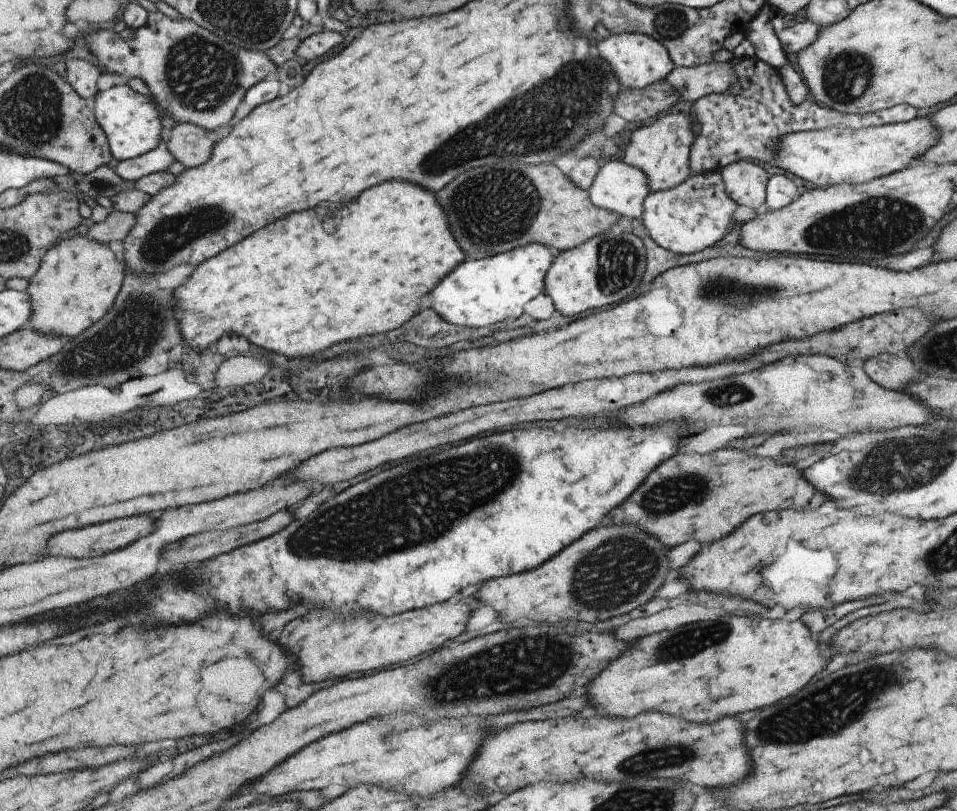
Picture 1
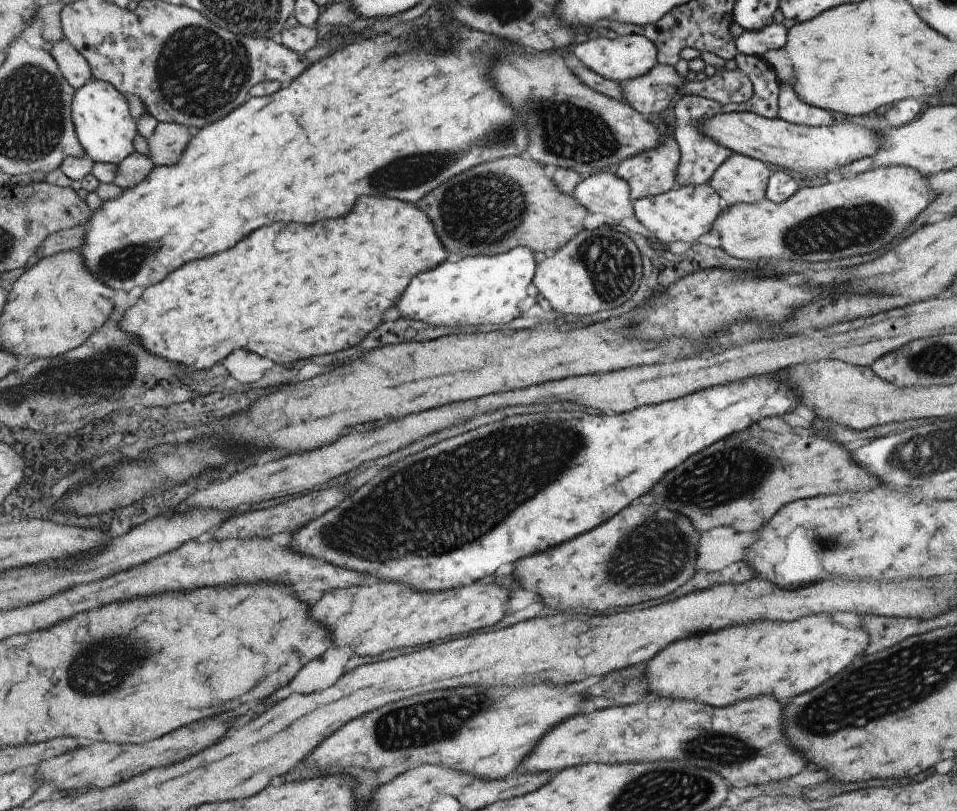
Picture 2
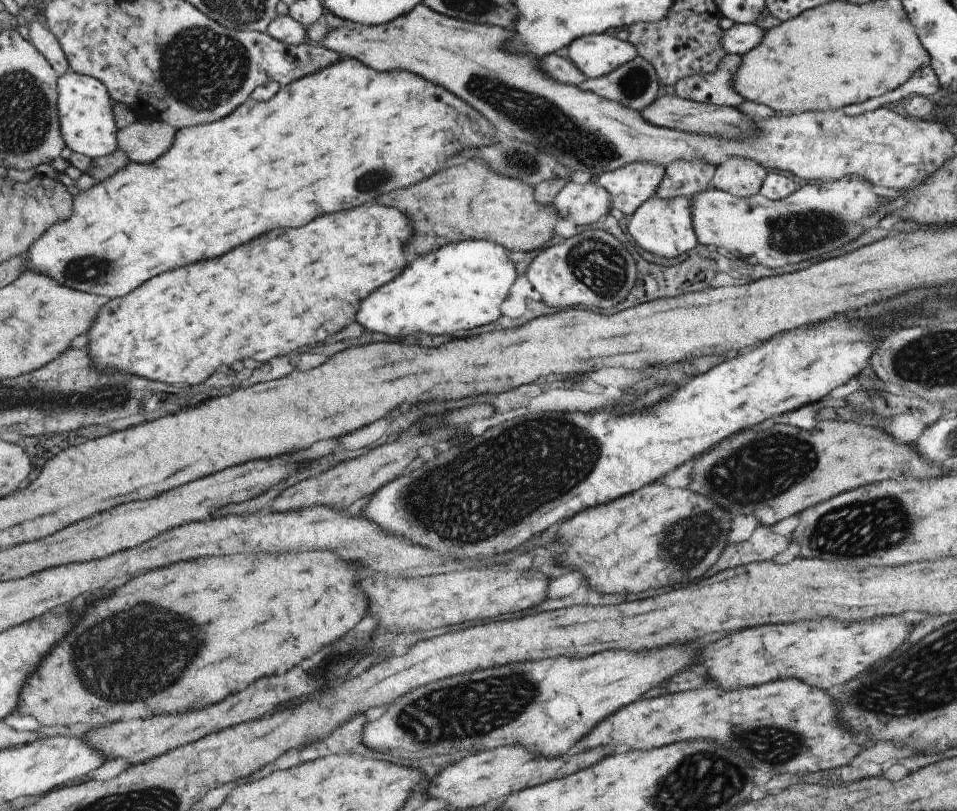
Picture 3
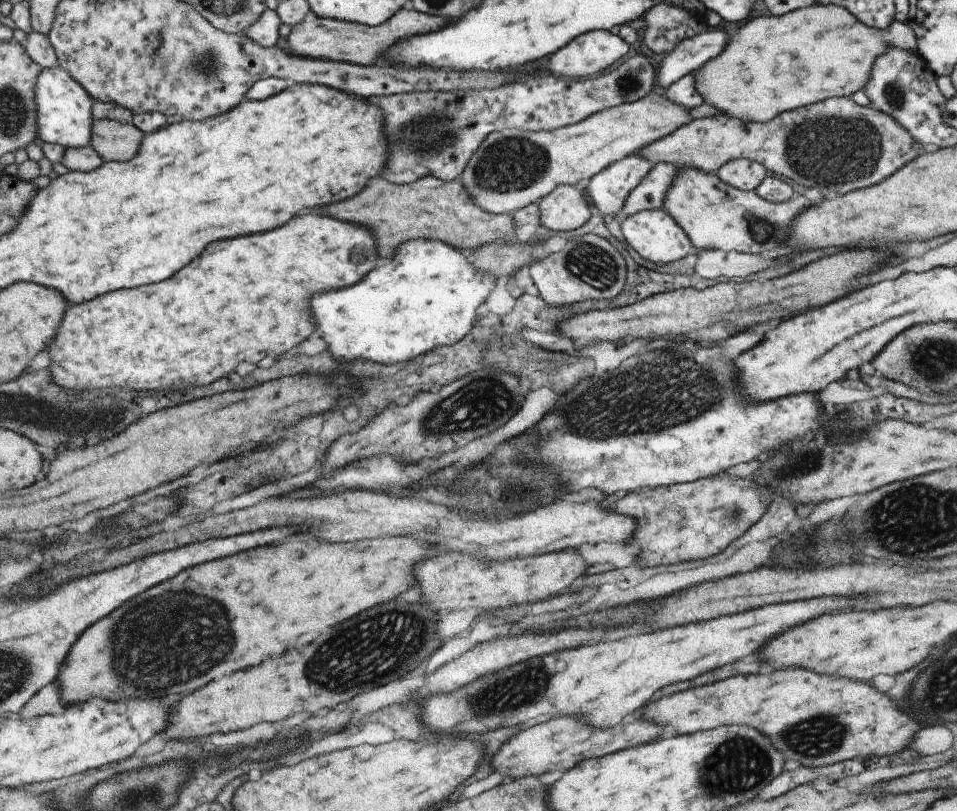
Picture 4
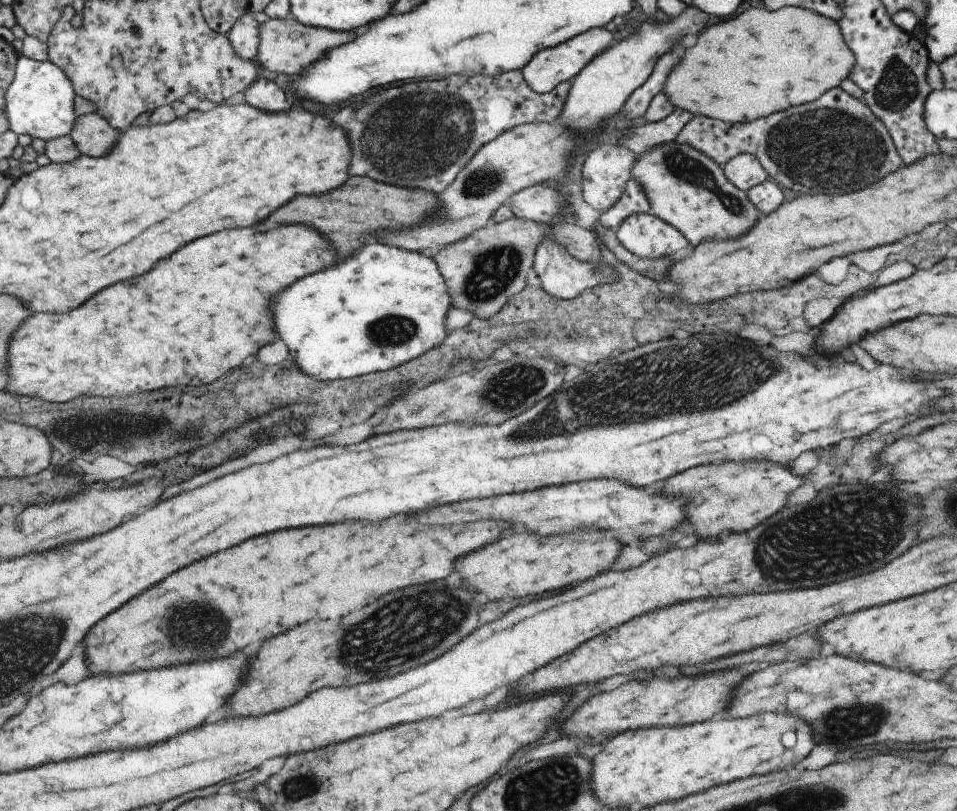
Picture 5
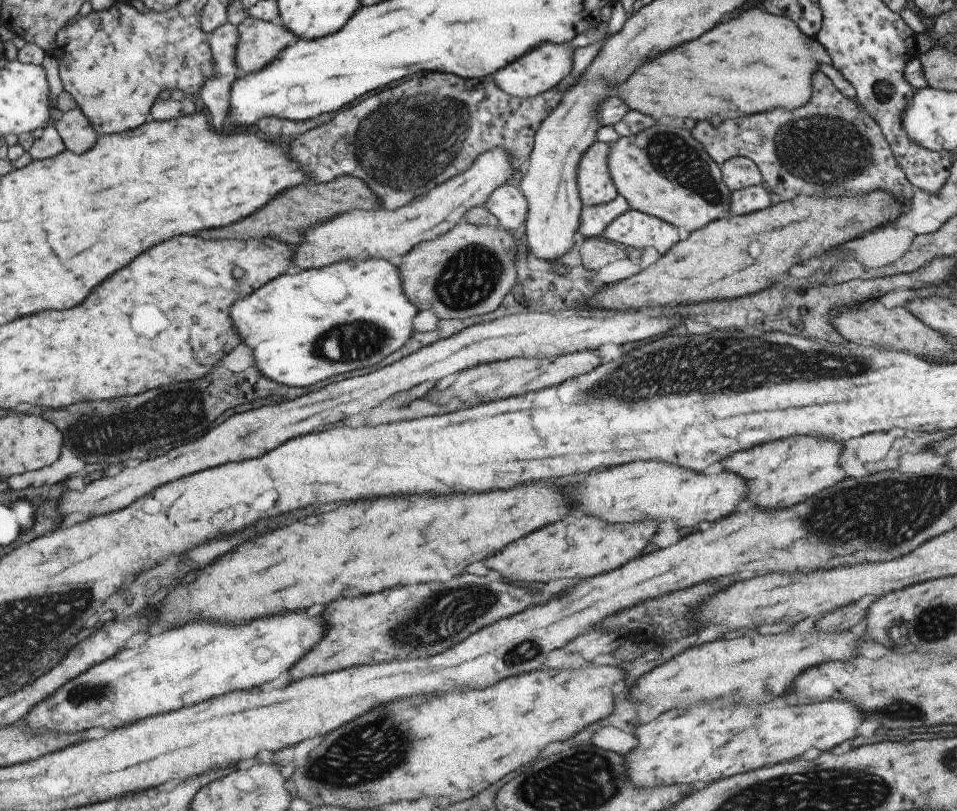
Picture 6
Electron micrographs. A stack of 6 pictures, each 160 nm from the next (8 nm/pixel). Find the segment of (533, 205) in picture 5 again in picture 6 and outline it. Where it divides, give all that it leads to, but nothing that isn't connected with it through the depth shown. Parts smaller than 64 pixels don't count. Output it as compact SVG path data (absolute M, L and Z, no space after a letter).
M511 184L498 186L481 207L498 220L498 226L507 230L515 230L526 221L528 206L525 197Z

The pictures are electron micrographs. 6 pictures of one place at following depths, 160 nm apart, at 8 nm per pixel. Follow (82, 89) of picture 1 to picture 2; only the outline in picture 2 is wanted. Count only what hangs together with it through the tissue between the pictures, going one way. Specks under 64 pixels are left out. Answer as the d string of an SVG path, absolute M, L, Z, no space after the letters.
M66 38L53 45L51 54L75 90L83 88L95 80L89 61Z

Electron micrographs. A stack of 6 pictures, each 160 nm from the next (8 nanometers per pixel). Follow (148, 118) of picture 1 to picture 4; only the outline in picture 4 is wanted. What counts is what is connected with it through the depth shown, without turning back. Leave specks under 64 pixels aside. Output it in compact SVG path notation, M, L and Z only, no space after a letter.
M61 66L43 69L38 80L38 125L41 141L63 145L66 149L80 149L94 140L94 102L90 92Z

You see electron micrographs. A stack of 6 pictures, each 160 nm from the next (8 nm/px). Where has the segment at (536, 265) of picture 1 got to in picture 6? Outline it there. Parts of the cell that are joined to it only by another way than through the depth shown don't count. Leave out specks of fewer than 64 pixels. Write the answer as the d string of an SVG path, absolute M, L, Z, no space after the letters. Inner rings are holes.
M355 258L279 276L259 290L251 292L247 298L235 302L229 314L243 342L253 348L253 367L274 383L295 388L309 386L335 374L345 374L355 368L375 366L392 352L401 349L405 341L415 333L412 324L418 312L418 308L410 302L402 289L397 265L376 258L357 262ZM325 346L339 348L341 352L335 352L339 358L327 358L325 354L331 352L325 352Z

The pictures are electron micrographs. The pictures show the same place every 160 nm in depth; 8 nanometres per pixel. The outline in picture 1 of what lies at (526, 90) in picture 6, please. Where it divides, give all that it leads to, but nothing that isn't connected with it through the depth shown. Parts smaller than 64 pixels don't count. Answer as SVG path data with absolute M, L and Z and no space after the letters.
M621 33L609 36L597 44L599 56L609 64L623 88L640 89L663 81L674 67L667 51L654 38L641 33Z

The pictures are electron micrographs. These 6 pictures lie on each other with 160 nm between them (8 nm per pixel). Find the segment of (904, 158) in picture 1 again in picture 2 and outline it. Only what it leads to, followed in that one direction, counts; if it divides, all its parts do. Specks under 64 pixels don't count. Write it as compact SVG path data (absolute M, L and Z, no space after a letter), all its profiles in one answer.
M743 111L704 119L698 124L698 129L730 148L733 153L760 160L771 168L787 168L807 177L833 174L850 162L870 157L880 149L880 136L873 127L867 128L847 120L812 127L789 124L779 118L768 119Z

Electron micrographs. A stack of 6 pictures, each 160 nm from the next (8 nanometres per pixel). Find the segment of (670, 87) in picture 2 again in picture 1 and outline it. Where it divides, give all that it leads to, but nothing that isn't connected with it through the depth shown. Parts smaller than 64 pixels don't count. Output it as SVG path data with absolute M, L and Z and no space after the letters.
M728 60L692 67L674 66L664 80L677 89L680 101L696 101L710 94L727 93L738 77Z

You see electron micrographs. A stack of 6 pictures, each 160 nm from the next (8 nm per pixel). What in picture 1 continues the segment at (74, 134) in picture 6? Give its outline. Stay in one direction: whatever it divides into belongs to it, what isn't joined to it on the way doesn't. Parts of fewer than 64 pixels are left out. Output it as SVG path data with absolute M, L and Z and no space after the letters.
M178 123L171 128L167 138L167 150L174 156L174 160L187 168L195 168L207 160L211 154L212 139L209 132L193 123Z

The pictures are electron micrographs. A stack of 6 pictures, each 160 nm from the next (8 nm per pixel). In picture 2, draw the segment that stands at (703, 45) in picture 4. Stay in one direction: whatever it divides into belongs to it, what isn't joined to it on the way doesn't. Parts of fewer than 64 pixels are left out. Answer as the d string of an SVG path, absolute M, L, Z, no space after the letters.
M775 21L758 31L743 31L734 40L734 47L737 53L761 56L767 51L778 51L786 42L785 27L779 21Z

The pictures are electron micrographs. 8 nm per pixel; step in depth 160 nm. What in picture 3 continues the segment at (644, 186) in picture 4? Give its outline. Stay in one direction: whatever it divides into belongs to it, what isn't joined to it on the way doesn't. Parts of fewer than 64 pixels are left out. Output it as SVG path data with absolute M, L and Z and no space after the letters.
M703 159L673 161L672 163L669 163L669 166L664 167L665 172L663 178L659 181L654 196L668 199L673 197L686 197L687 195L705 191L714 175L715 167L716 166L713 163L704 161Z

